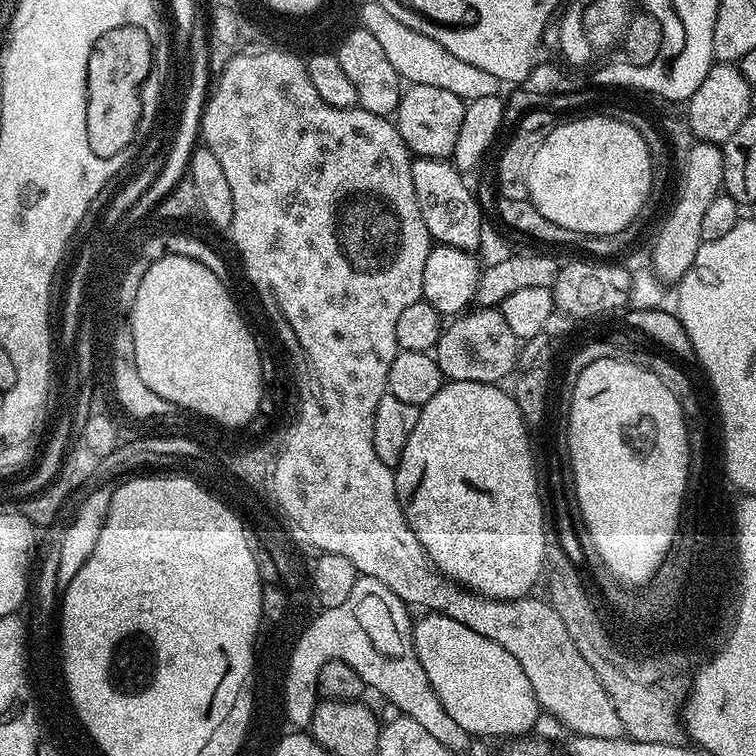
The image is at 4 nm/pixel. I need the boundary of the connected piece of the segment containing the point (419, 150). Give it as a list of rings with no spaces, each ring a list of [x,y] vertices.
[[[408,84],[403,89],[400,104],[394,113],[394,123],[406,142],[409,153],[417,157],[429,156],[432,160],[451,157],[458,142],[458,130],[462,126],[465,101],[458,99],[450,90],[441,90],[439,86]]]

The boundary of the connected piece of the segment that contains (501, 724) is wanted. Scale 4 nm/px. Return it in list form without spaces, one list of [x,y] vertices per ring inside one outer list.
[[[428,614],[425,617],[413,627],[412,641],[418,662],[422,662],[422,670],[426,670],[426,678],[434,686],[446,714],[476,738],[520,738],[531,733],[542,709],[518,658],[502,650],[498,642],[474,634],[474,630],[449,616]]]

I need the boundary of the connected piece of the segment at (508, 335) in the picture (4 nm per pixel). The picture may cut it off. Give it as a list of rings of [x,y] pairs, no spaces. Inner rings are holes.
[[[477,307],[475,311],[469,311],[453,319],[449,323],[453,324],[449,328],[447,325],[441,331],[434,355],[438,366],[449,381],[461,380],[499,385],[504,382],[500,380],[513,375],[512,367],[518,364],[518,341],[514,330],[506,326],[506,318],[502,318],[502,314],[495,307]]]

